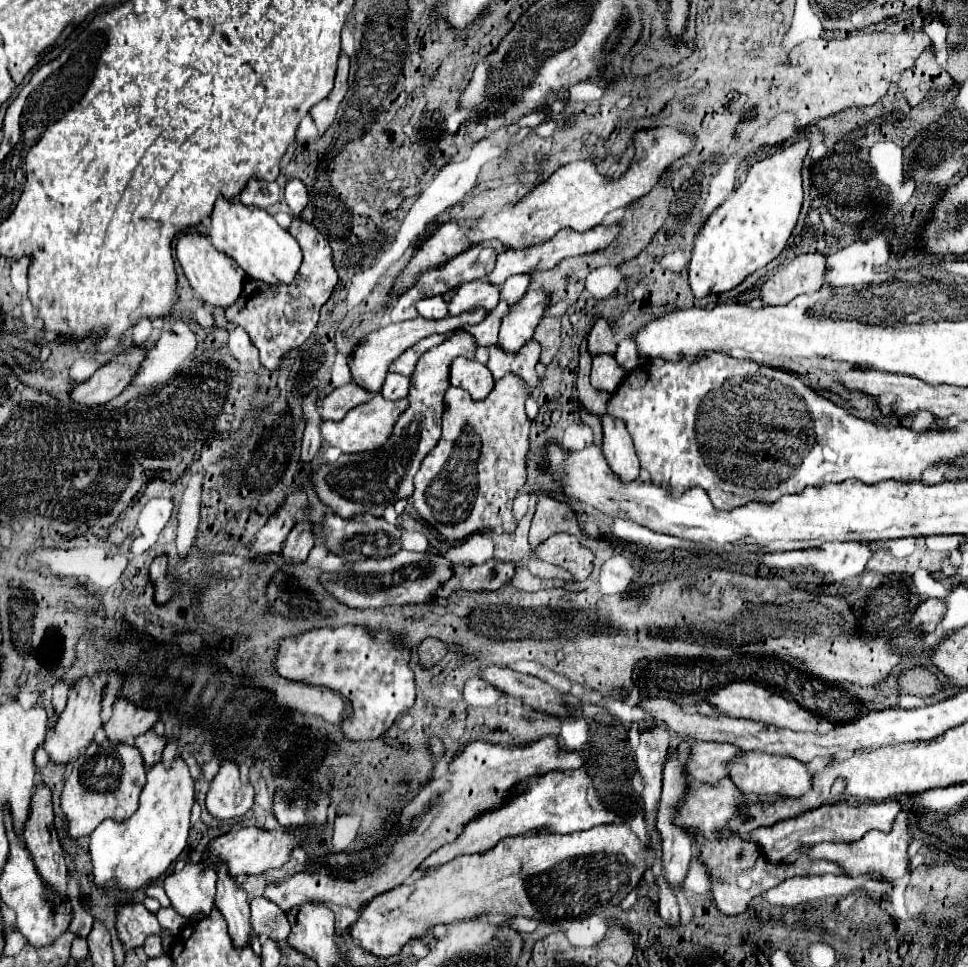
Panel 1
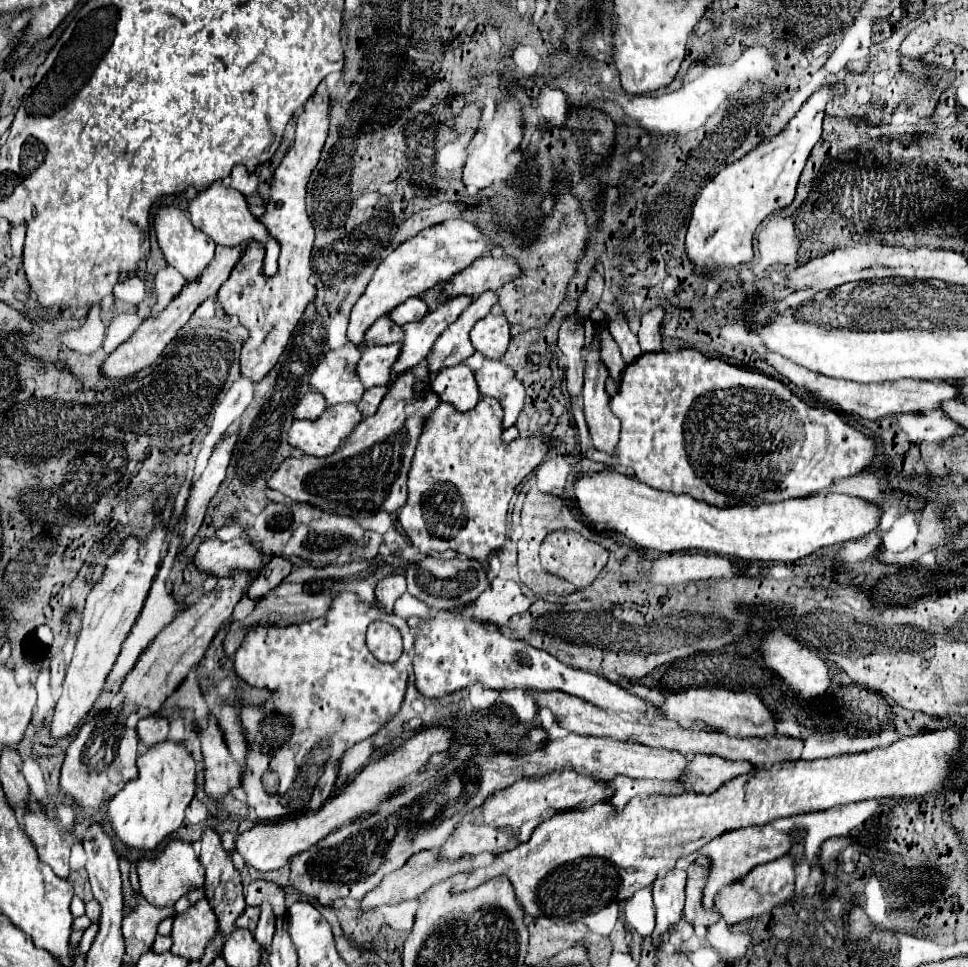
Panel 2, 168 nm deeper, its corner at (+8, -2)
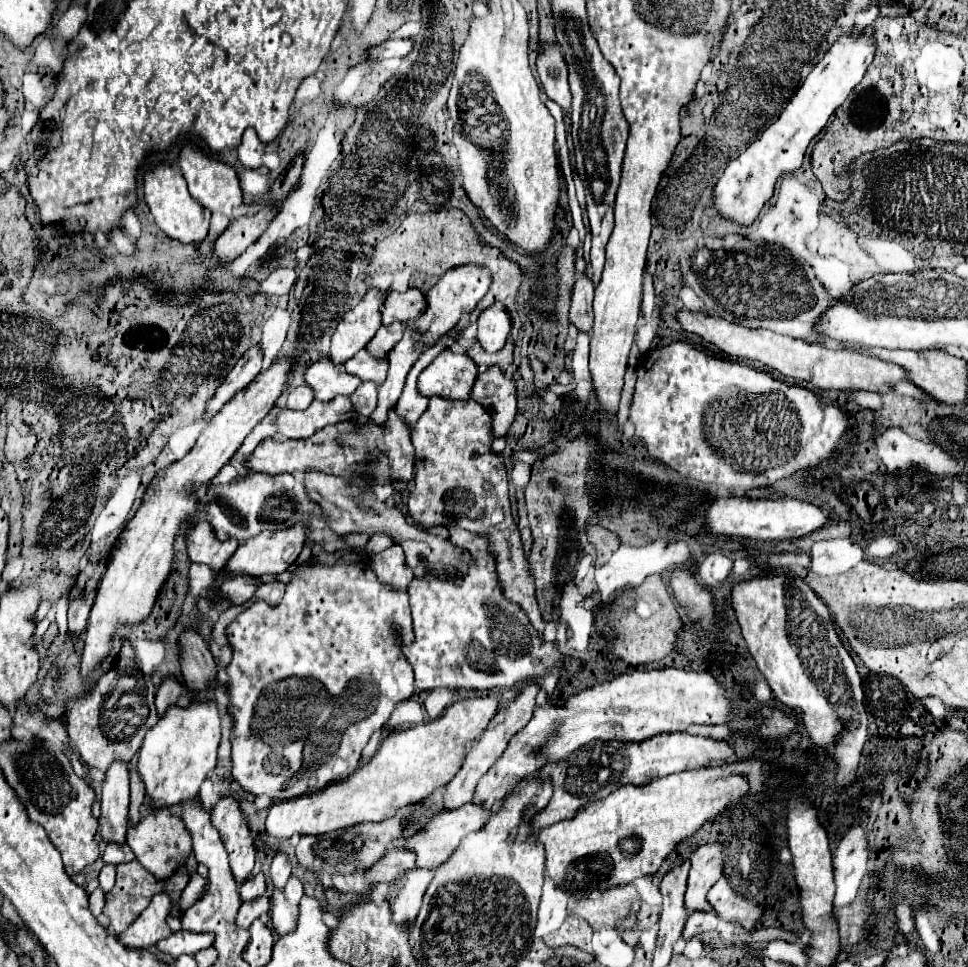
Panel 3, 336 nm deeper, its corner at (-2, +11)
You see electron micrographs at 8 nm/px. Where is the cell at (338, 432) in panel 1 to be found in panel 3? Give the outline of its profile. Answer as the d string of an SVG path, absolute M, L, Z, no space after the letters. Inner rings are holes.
M337 396L329 402L319 402L313 400L307 410L289 410L283 408L279 410L275 422L279 428L279 434L287 438L309 438L317 430L329 426L329 424L339 424L349 418L357 416L355 408L351 404L349 396Z

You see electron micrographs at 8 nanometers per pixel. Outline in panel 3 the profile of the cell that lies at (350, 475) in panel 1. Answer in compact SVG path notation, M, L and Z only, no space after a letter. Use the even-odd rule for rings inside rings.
M391 408L383 424L375 424L369 418L365 424L341 422L327 426L305 440L267 438L249 456L247 468L263 474L303 474L307 470L317 470L323 474L339 476L359 490L373 490L375 486L389 484L393 486L393 492L405 492L415 476L415 452L411 446L411 434L413 428L401 420L401 416L397 416L395 408Z

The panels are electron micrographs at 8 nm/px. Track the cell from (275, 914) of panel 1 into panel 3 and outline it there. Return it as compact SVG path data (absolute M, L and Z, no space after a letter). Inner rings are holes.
M259 896L255 900L249 900L249 902L243 902L241 908L239 908L239 914L237 914L237 928L249 928L253 920L257 920L261 914L269 912L271 908L271 900L269 896Z

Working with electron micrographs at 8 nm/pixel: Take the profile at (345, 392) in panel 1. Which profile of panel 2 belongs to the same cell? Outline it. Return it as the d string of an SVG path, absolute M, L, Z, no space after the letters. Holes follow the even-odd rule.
M309 391L309 395L305 395L301 403L297 403L297 407L293 409L293 417L295 419L317 419L323 411L325 411L323 395Z

